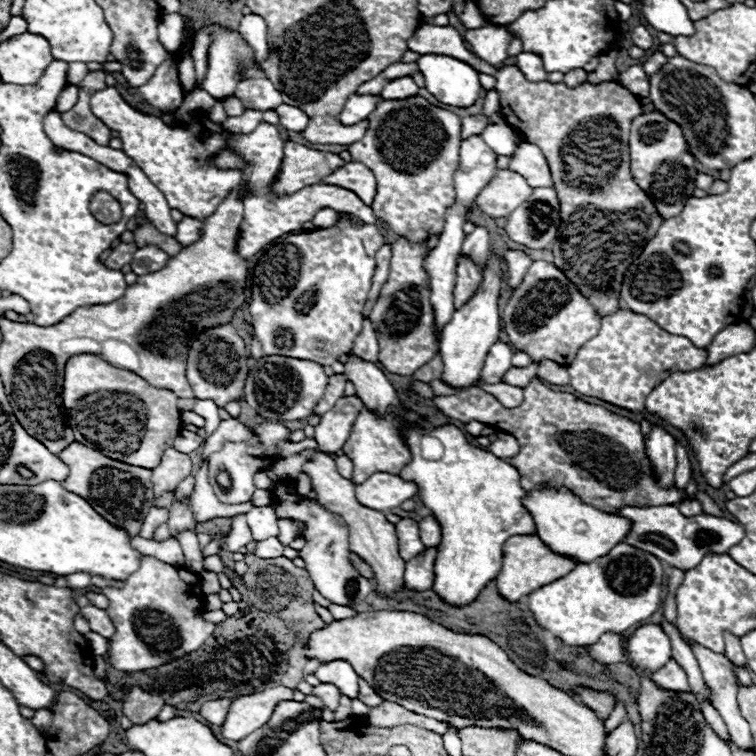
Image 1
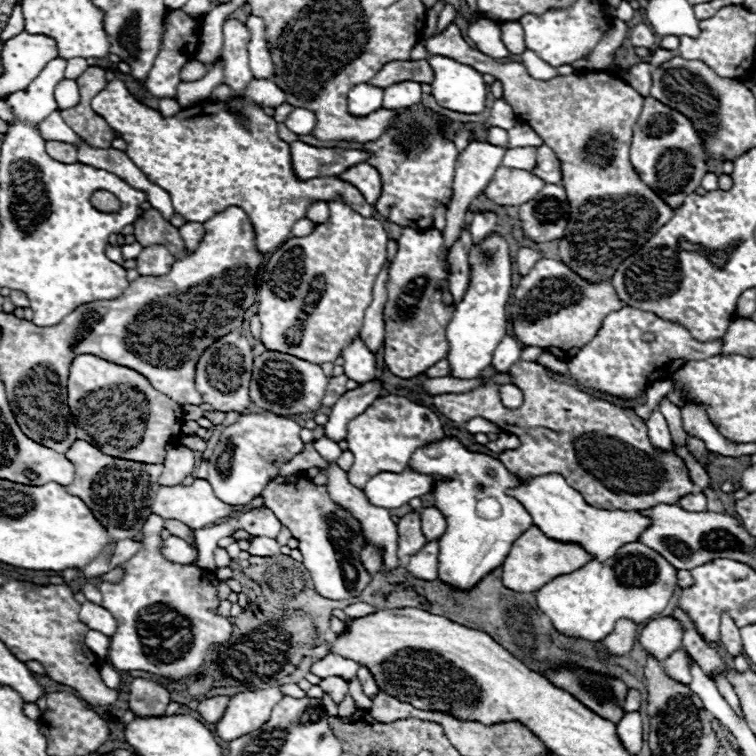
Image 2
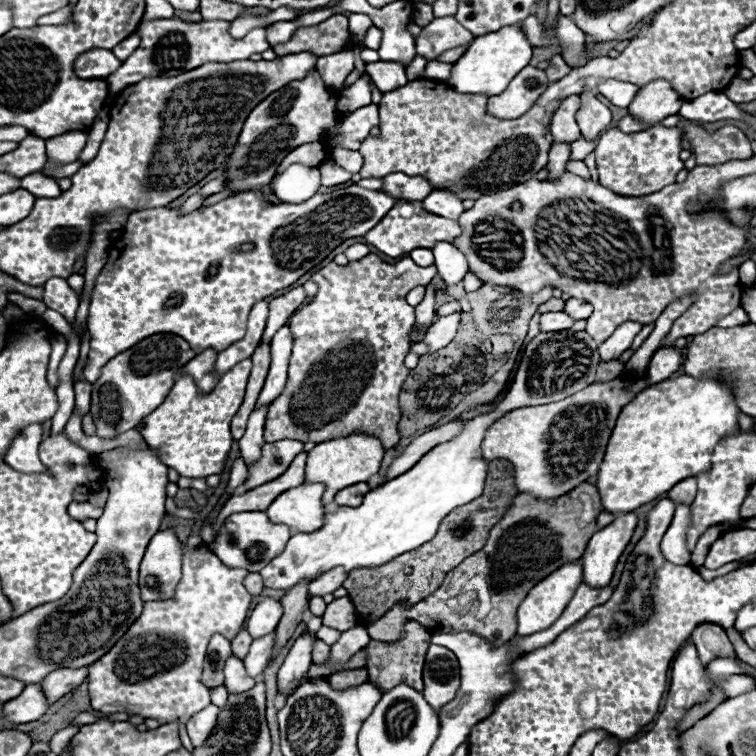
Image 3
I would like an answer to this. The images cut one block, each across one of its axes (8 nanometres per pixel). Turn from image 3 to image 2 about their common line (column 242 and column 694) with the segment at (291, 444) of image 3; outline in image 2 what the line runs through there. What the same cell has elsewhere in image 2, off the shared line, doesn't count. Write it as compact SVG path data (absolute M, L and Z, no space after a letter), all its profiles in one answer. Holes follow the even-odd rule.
M518 360L508 370L508 374L512 376L512 384L516 384L524 394L524 402L520 408L506 408L500 400L500 384L492 380L460 394L436 394L432 396L432 404L452 422L464 424L470 418L480 416L494 422L502 431L516 434L522 440L522 446L514 452L500 454L500 462L516 476L530 478L544 474L562 474L574 490L582 492L586 504L604 510L646 510L656 504L676 504L682 496L686 496L686 492L696 492L686 462L676 452L664 452L656 448L648 438L646 422L636 416L632 408L616 406L610 400L594 398L592 394L582 392L578 386L554 380L538 362Z

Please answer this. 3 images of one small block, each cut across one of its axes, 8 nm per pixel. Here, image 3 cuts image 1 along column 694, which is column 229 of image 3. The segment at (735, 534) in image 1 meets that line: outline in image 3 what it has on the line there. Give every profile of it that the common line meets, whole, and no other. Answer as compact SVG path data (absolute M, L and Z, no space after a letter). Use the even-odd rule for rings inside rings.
M238 512L224 520L216 542L212 544L212 550L222 562L232 568L248 568L252 572L260 572L286 548L286 540L290 540L290 528L286 524L270 522L266 512Z

